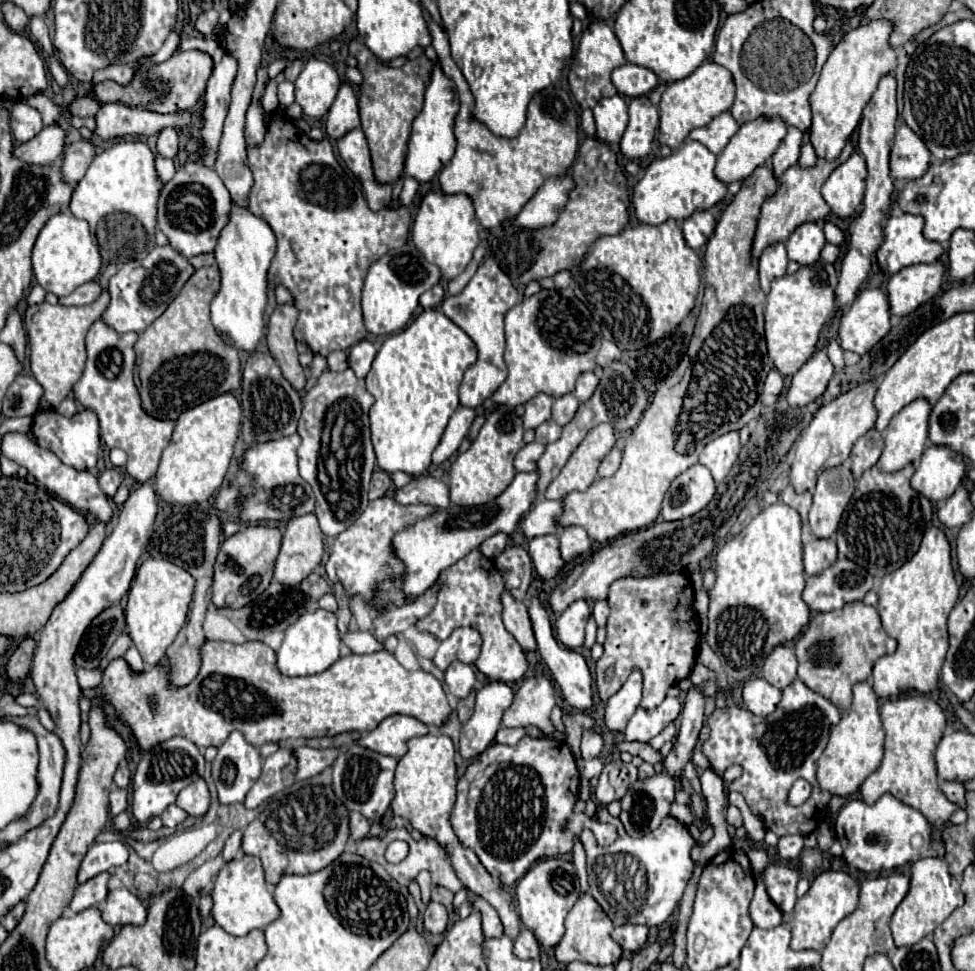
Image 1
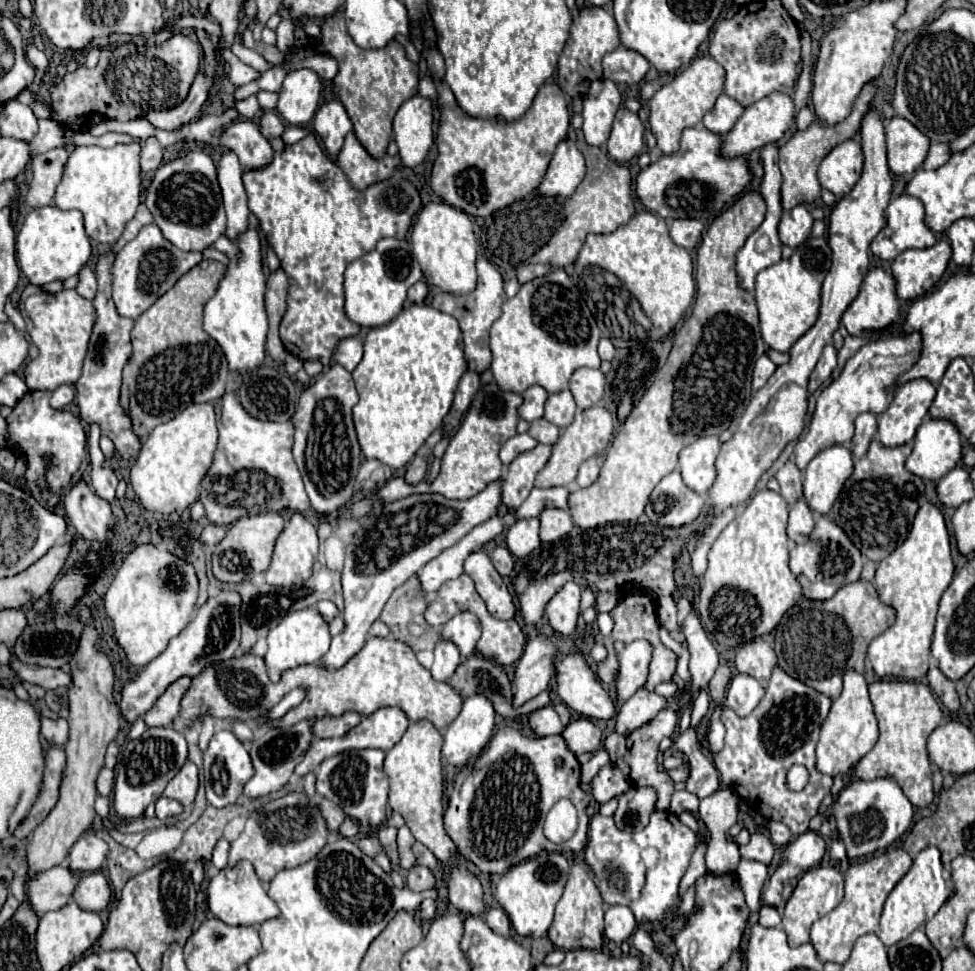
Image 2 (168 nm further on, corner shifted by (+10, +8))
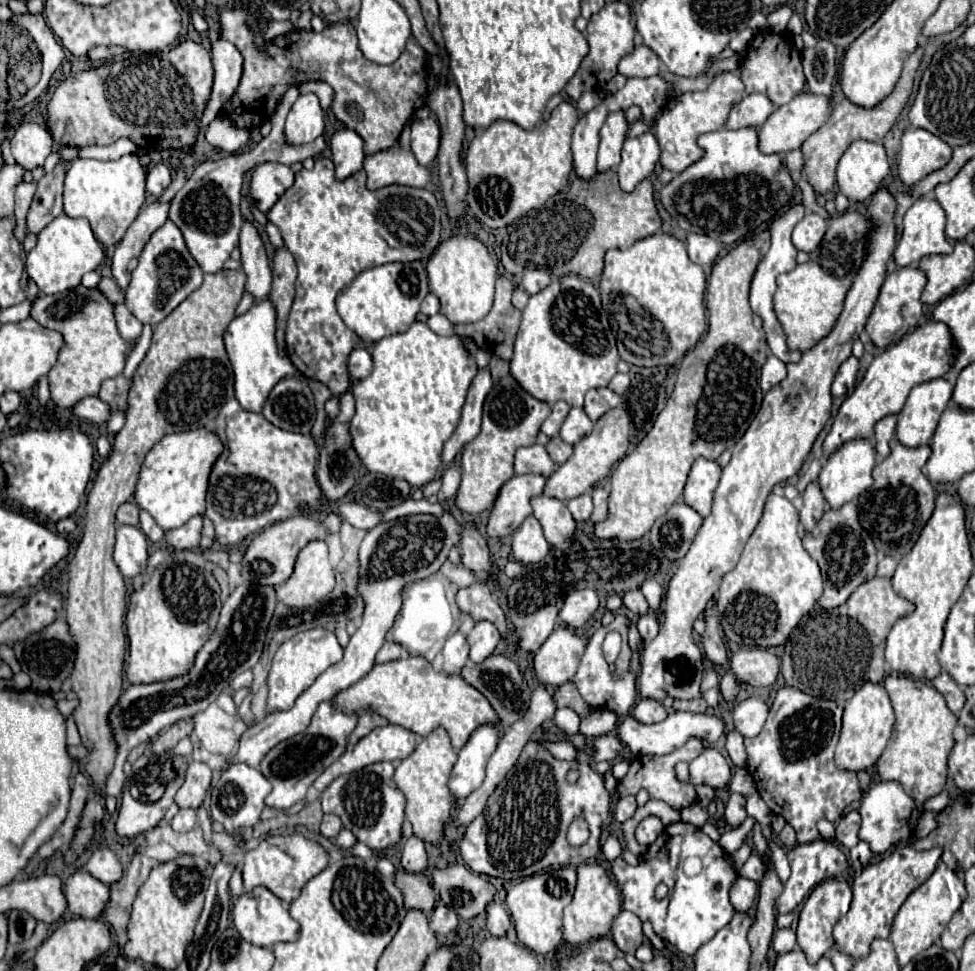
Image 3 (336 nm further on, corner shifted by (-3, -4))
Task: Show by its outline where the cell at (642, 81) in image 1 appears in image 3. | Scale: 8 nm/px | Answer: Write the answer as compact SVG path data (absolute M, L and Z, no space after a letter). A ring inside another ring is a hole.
M639 45L633 53L619 61L619 73L625 77L651 77L659 73L659 57L647 47Z

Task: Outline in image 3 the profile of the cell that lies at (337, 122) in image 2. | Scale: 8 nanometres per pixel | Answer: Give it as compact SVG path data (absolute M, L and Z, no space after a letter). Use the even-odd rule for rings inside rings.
M341 129L331 137L331 153L335 163L335 179L345 181L353 173L363 169L365 153L363 153L363 139L351 131Z

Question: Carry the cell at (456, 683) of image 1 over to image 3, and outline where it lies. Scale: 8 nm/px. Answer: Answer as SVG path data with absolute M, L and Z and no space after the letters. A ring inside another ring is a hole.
M461 631L453 633L447 639L443 647L443 657L445 657L443 671L449 675L457 675L463 669L463 665L469 661L469 643Z

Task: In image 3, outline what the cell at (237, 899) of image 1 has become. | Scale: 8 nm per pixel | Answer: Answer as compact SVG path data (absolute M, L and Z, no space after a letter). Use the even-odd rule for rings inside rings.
M255 887L251 893L243 893L235 905L233 905L233 927L239 931L239 935L259 947L273 947L281 941L295 941L299 937L299 923L289 915L289 909L285 903L275 897L265 887Z

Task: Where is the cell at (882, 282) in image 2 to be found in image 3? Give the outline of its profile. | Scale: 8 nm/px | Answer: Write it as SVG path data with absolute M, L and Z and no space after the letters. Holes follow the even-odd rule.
M899 267L895 269L893 273L889 273L883 281L883 287L879 291L879 297L877 297L877 303L867 319L867 325L865 325L865 331L869 333L871 341L883 349L887 345L891 345L891 341L895 339L899 327L905 323L905 321L915 321L915 325L919 323L921 315L923 315L923 303L921 303L921 293L925 289L925 283L927 283L927 277L925 273L919 269L919 267Z

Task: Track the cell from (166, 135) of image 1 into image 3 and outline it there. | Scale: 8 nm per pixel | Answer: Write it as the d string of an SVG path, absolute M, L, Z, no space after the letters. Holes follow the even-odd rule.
M157 163L153 167L149 167L147 171L147 193L151 193L153 197L161 197L163 191L169 187L171 183L171 171L165 163Z

